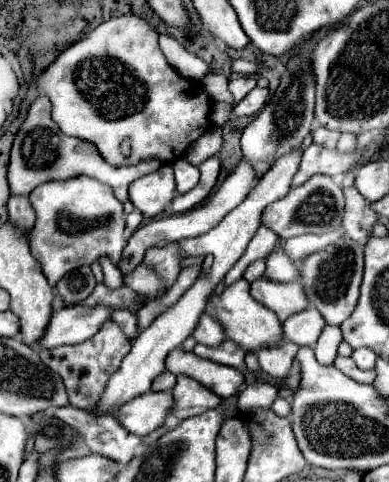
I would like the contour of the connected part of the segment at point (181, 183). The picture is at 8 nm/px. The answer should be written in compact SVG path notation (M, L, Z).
M186 159L174 161L174 175L176 175L176 191L178 193L190 191L192 187L198 185L198 179L200 179L198 167L190 165Z

